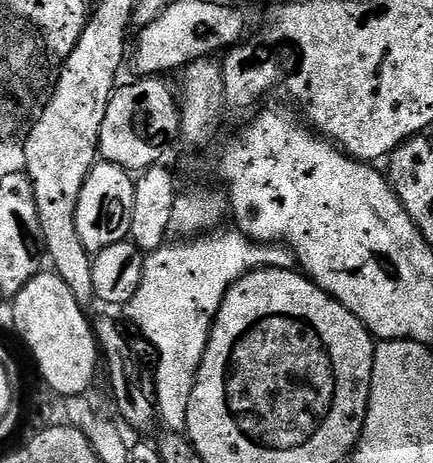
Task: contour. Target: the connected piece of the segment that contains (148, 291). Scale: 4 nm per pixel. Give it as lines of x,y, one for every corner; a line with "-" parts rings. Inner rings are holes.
238,230
213,231
203,238
168,242
144,258
142,282
126,305
132,324
156,351
155,411
165,429
183,433
188,427
188,403
212,332
212,323
228,287
255,268
292,268
294,257
286,246
258,244

